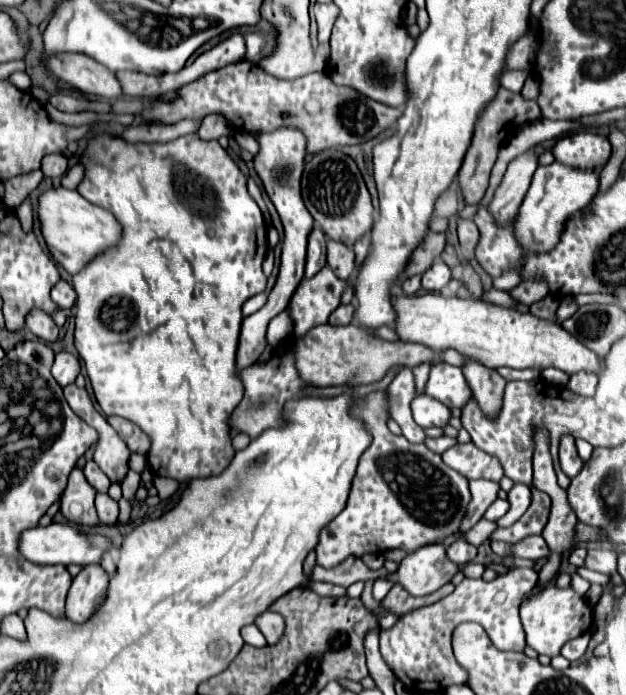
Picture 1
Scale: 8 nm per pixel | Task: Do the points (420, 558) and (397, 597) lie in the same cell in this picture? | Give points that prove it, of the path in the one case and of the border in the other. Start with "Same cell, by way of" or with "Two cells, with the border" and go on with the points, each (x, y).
Two cells, with the border (391, 584), (400, 582), (407, 591), (411, 591), (414, 596), (420, 597), (432, 594), (432, 592), (439, 590), (444, 584), (451, 583)

